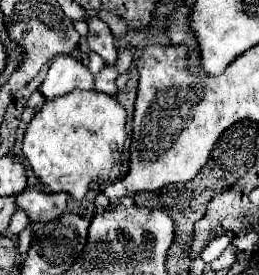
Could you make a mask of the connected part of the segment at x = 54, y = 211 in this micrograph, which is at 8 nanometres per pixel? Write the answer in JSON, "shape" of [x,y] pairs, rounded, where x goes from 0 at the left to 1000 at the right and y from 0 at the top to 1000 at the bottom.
{"shape":[[[104,680],[66,709],[66,753],[97,760],[120,804],[205,804],[220,796],[259,745],[259,709],[189,702],[151,680]]]}

